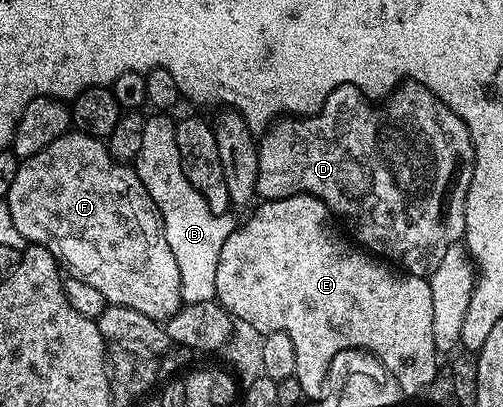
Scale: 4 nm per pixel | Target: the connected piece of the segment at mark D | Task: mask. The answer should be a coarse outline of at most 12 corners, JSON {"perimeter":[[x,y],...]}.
{"perimeter":[[346,84],[258,141],[260,201],[315,196],[429,277],[475,148],[424,84]]}

